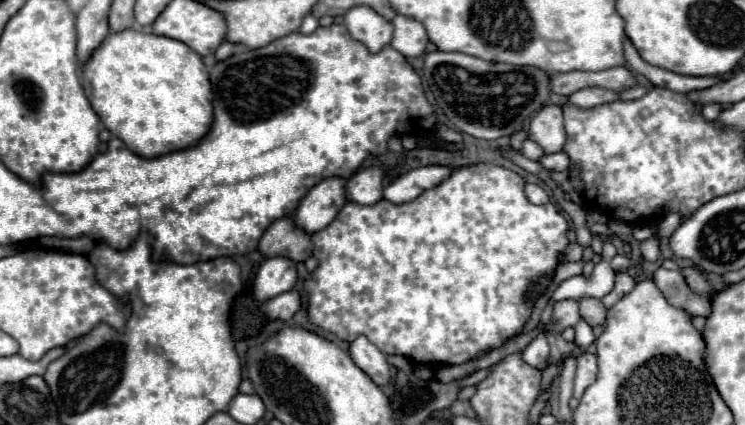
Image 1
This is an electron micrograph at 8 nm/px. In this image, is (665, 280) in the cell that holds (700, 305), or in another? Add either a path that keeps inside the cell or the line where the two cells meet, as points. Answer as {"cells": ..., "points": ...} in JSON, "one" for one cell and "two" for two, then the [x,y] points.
{"cells":"one","points":[[681,286]]}

